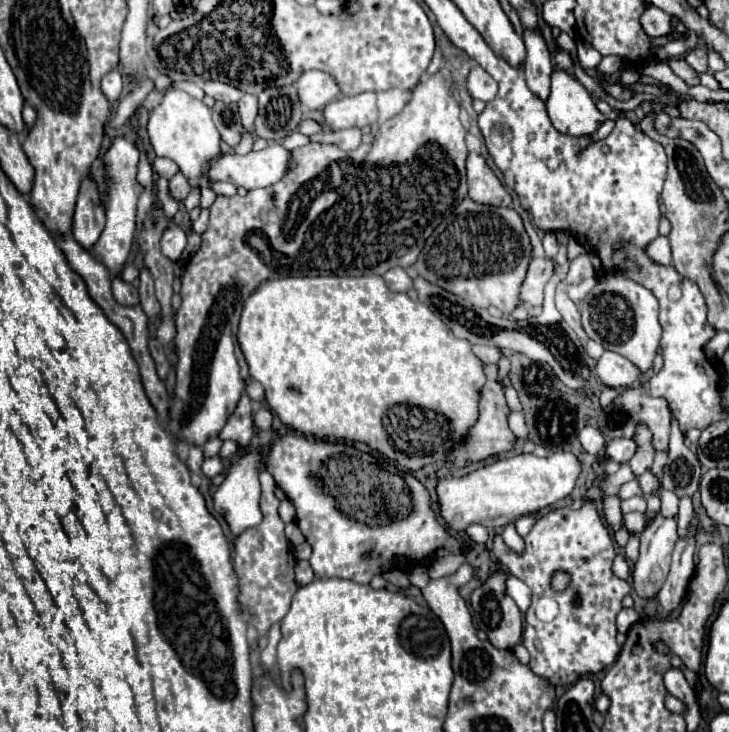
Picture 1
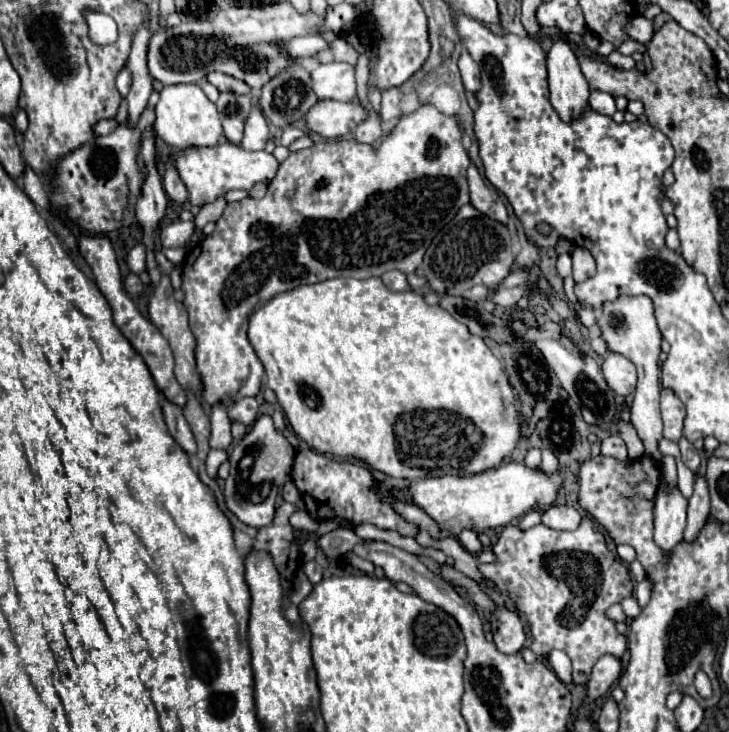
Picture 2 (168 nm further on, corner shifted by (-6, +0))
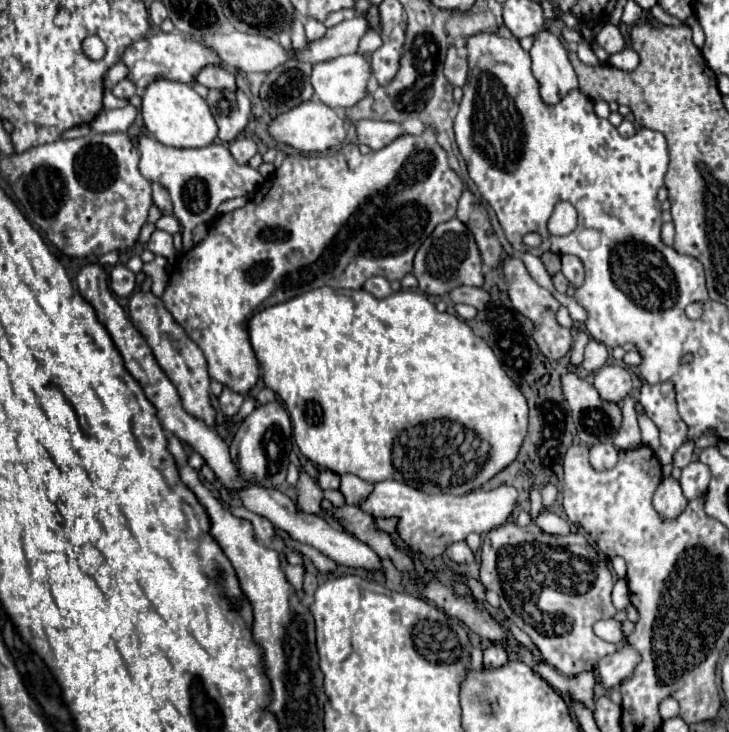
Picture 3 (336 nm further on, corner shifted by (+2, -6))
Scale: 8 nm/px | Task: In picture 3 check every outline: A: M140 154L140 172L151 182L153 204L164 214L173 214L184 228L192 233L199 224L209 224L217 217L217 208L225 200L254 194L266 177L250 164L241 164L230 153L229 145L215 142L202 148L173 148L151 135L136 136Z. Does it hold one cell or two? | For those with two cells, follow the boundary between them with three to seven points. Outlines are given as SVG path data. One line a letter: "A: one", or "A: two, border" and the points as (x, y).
A: two, border (151, 183), (157, 181), (168, 192), (173, 213)

